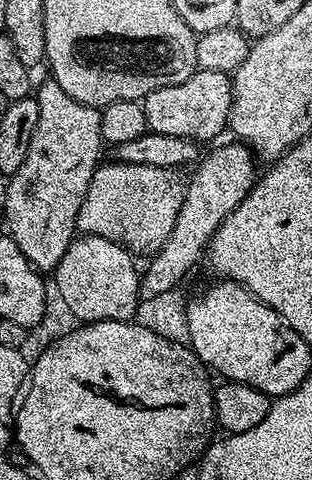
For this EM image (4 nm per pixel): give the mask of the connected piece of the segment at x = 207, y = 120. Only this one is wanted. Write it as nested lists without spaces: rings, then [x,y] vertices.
[[[205,68],[193,72],[186,82],[162,86],[142,101],[148,131],[172,134],[174,138],[190,138],[197,142],[215,141],[220,131],[228,128],[228,115],[232,105],[232,82],[229,73]]]

